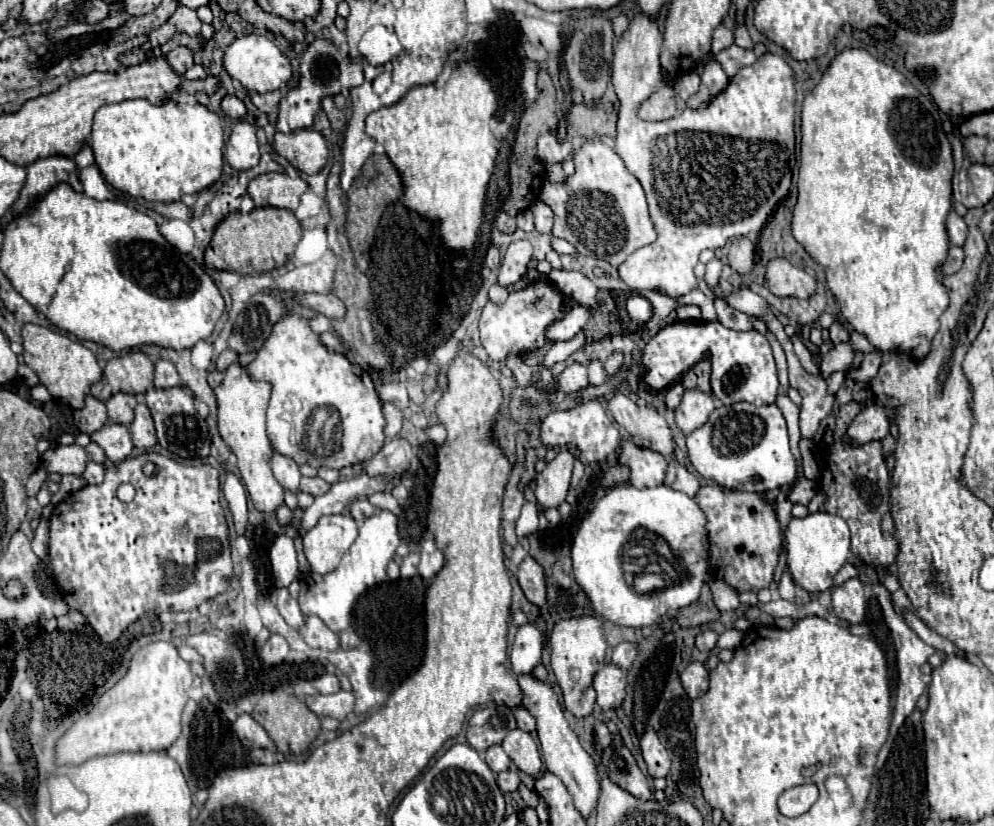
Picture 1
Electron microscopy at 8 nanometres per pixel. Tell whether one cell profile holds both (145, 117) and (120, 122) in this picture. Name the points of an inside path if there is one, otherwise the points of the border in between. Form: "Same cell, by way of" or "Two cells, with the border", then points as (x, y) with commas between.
Same cell, by way of (132, 118)

